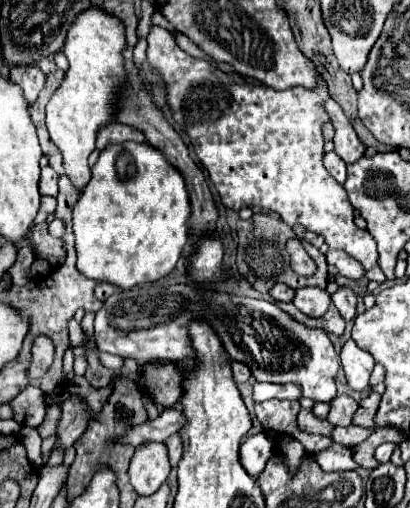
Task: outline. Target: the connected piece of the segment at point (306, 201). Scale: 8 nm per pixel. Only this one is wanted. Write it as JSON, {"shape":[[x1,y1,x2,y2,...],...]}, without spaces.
{"shape":[[154,26,148,34,148,64,150,68,154,68,160,78,164,80,166,84,166,100,168,100,168,106,170,106,170,112,172,112,172,118,178,126,182,126,182,130,188,134,192,146,194,146,194,152,200,160,200,164,208,170,208,176,212,180,212,184,216,186,218,194,220,194,220,202,228,208,228,210,240,210,240,208,248,208,248,206,258,206,258,208,264,208,268,212,276,212,286,224,294,226,294,224,302,224,308,232,316,232,316,234,322,234,326,238,326,244,332,248,332,250,344,250,346,254,350,254,354,260,358,260,362,264,364,270,372,270,376,264,378,264,378,248,376,248,376,242,374,238,366,232,366,230,360,230,356,224,354,224,354,208,350,206,348,202,348,196,346,196,346,190,334,182,334,178,330,178,330,174,326,172,326,168,322,166,322,156,324,156,324,138,322,138,322,126,326,122,330,122,330,116,324,108,326,100,330,100,330,94,328,94,328,86,324,82,324,78,320,76,318,72,318,82,314,88,302,88,302,86,294,86,294,88,288,88,288,90,282,90,282,92,276,92,264,84,252,84,248,80,244,80,240,74,226,74,222,72,220,68,216,68,214,64,206,62,206,60,200,60,200,58,192,58,188,56,186,52,182,52,178,48,178,44,174,42,174,38,170,36,168,30,164,28,158,28]]}

